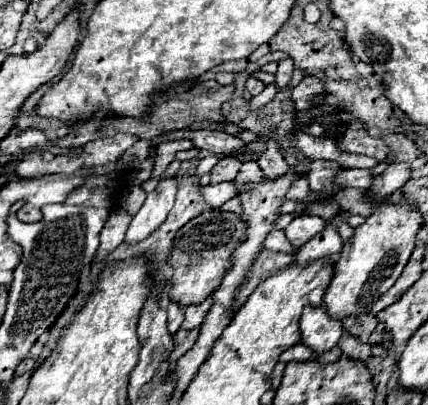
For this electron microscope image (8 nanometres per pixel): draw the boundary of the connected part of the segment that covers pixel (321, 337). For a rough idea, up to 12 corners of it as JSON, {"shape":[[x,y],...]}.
{"shape":[[305,307],[301,339],[321,353],[337,345],[341,321],[325,307]]}

